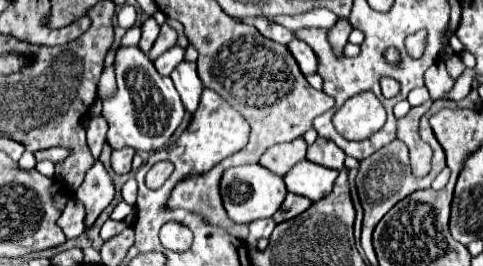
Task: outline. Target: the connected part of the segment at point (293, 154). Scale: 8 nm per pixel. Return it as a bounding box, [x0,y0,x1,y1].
[259,137,307,177]

